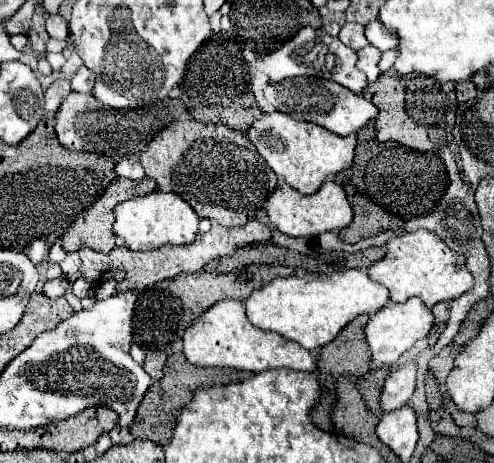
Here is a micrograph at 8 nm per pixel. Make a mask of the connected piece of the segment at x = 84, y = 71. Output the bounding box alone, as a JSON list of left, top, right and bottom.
[71,67,95,93]

